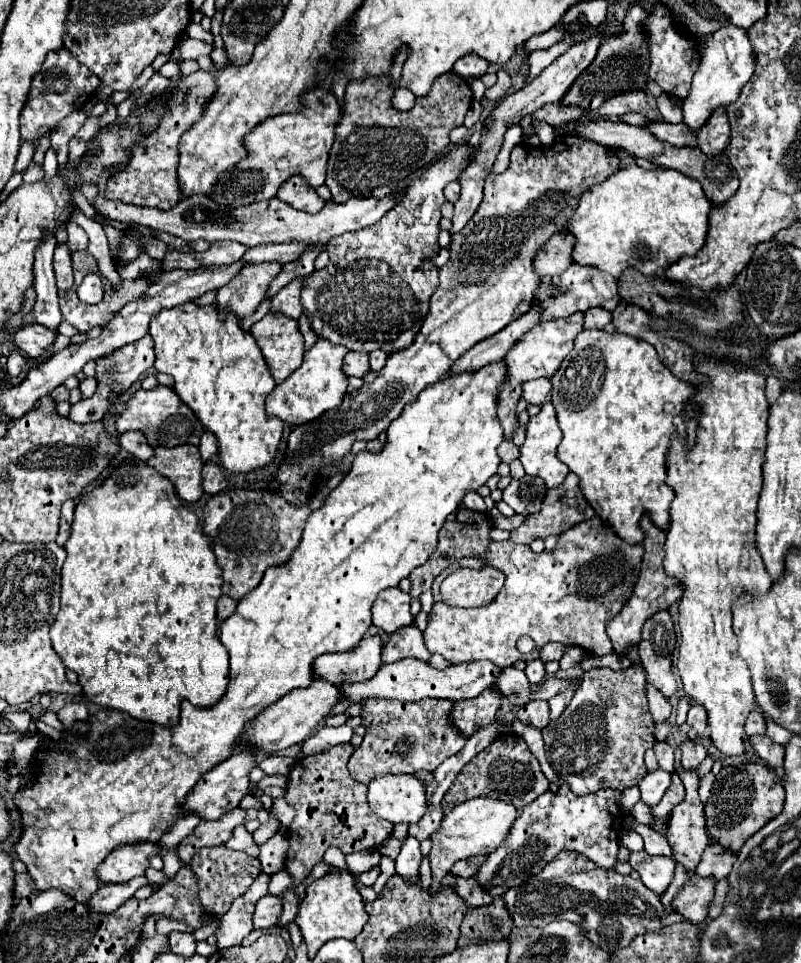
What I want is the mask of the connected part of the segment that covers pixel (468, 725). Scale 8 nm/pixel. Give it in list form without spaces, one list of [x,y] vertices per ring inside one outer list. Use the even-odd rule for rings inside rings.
[[[494,688],[482,692],[482,696],[476,696],[474,700],[454,702],[450,712],[452,726],[456,728],[456,732],[464,736],[472,736],[482,726],[490,724],[490,720],[494,720],[500,708],[500,702],[502,702],[502,696]]]

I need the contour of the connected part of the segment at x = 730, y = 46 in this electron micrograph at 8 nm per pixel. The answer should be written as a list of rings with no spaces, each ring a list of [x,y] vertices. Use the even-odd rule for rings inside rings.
[[[726,26],[710,36],[704,36],[702,38],[702,66],[694,74],[692,88],[686,100],[682,102],[682,122],[690,130],[700,130],[716,108],[728,106],[738,98],[742,86],[750,80],[752,72],[754,72],[754,52],[750,48],[750,40],[744,28]]]

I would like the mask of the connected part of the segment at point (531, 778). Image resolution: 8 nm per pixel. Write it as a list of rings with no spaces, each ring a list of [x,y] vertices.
[[[502,734],[502,736],[498,736],[498,740],[494,740],[486,750],[482,750],[478,756],[474,756],[474,760],[470,760],[462,768],[462,772],[456,776],[454,784],[446,792],[446,796],[442,800],[442,808],[446,812],[446,810],[454,808],[456,804],[462,804],[470,798],[490,796],[490,798],[496,798],[502,802],[512,802],[512,806],[516,806],[516,810],[522,810],[526,804],[530,804],[540,794],[544,794],[548,790],[548,784],[550,782],[542,774],[540,764],[536,760],[536,756],[528,750],[526,742],[516,734]]]

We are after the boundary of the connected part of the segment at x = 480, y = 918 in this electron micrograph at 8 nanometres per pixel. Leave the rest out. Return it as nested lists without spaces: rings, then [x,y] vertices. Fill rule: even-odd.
[[[494,898],[494,902],[486,908],[472,908],[466,910],[464,922],[460,926],[460,938],[458,946],[470,946],[470,944],[482,944],[488,940],[506,940],[510,934],[512,920],[506,912],[506,904],[502,904],[502,898]]]

